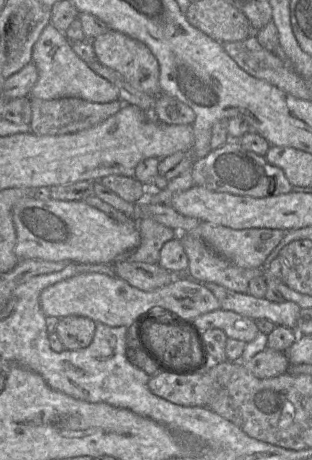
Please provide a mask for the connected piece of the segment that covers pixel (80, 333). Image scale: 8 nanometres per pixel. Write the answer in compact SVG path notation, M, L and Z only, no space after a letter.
M70 315L59 319L56 334L66 350L88 347L94 337L96 322L90 318Z

